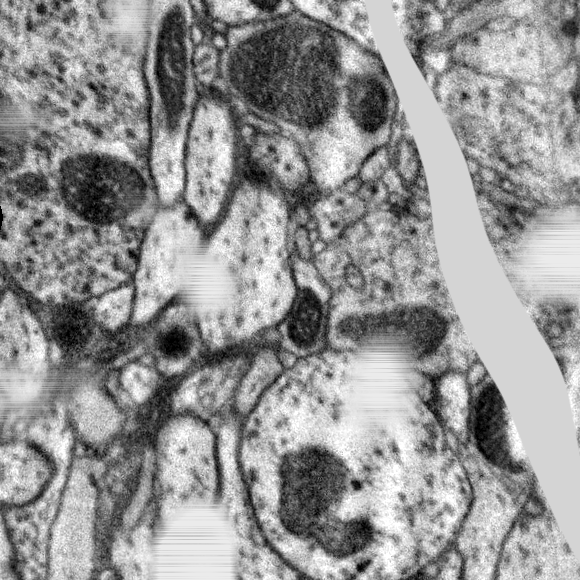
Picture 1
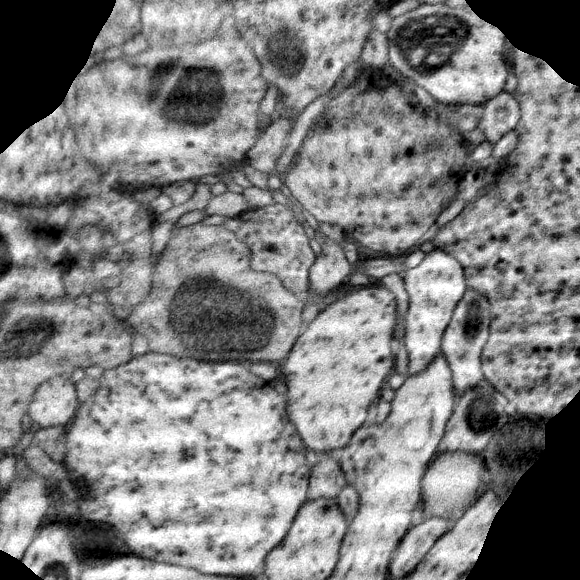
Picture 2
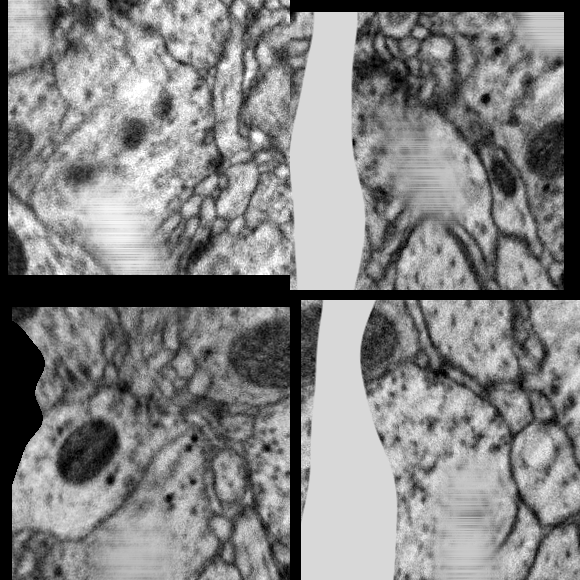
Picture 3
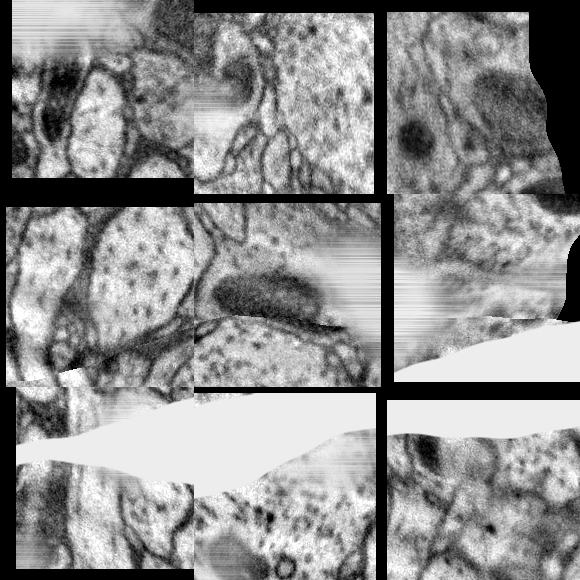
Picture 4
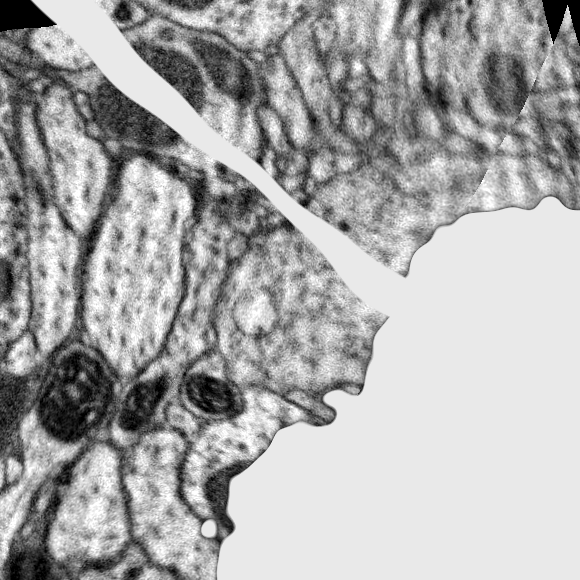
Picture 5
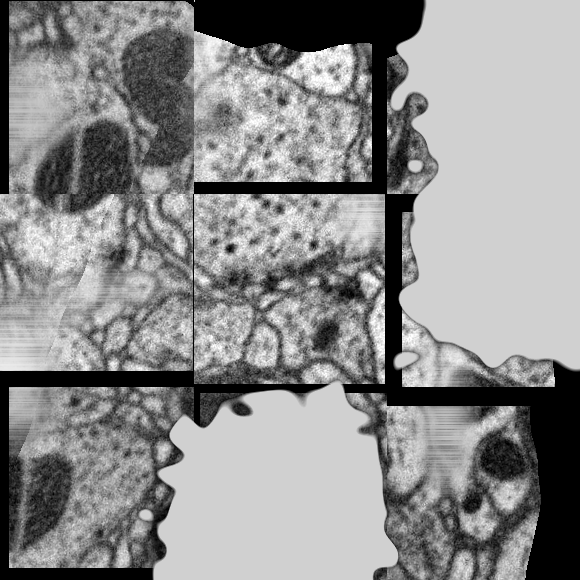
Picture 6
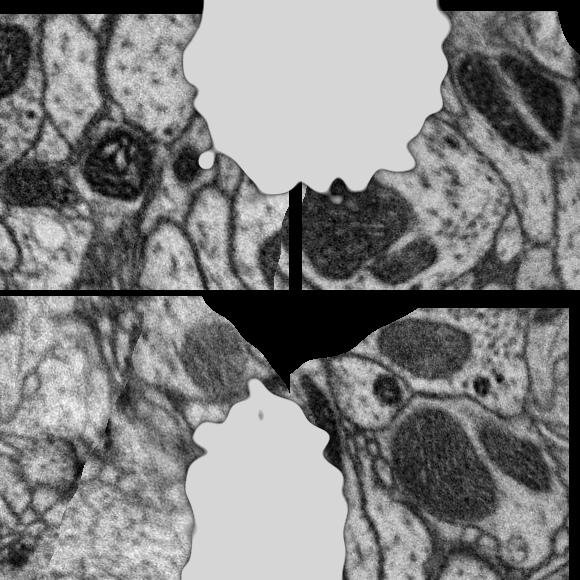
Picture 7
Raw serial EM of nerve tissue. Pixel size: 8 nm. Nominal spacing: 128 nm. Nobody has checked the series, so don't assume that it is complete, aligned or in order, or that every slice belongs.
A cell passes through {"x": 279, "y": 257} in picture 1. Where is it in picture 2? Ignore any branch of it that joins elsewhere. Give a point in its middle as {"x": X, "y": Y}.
{"x": 340, "y": 361}

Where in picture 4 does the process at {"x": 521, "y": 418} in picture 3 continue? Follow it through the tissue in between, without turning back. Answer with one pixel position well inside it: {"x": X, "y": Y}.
{"x": 167, "y": 362}

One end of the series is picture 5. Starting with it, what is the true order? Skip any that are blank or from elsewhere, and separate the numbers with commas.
5, 7, 1, 4, 3, 2, 6

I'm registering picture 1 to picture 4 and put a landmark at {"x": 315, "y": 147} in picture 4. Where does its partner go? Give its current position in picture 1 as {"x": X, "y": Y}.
{"x": 478, "y": 164}

